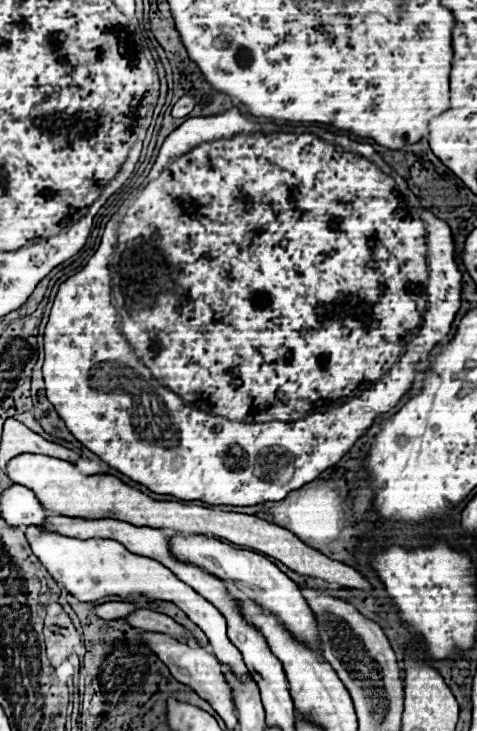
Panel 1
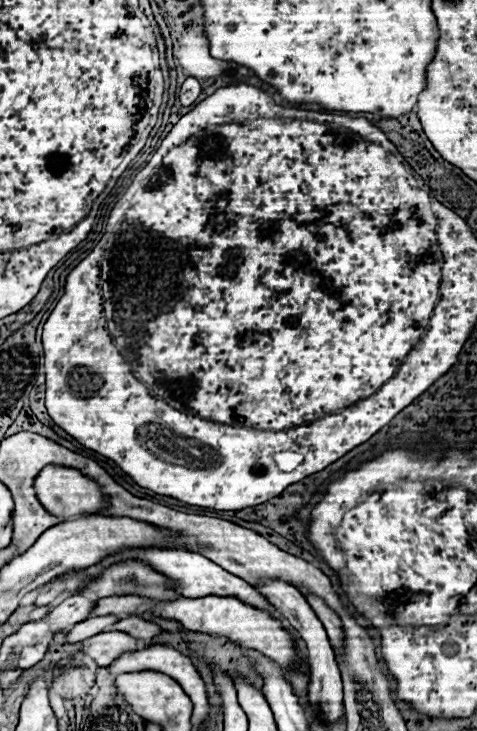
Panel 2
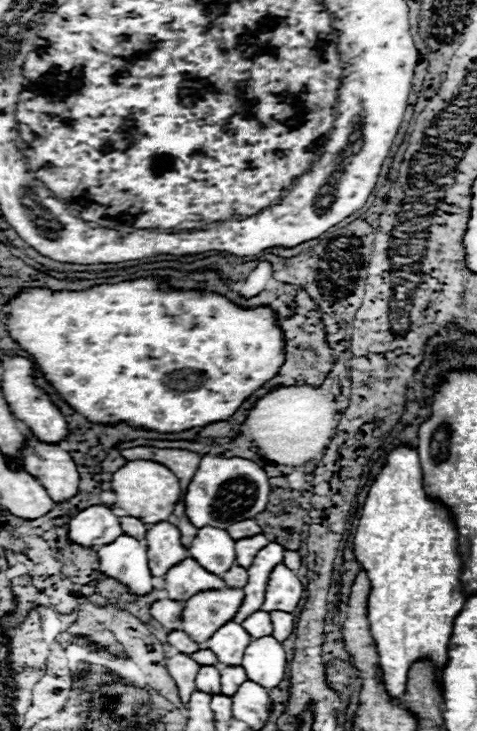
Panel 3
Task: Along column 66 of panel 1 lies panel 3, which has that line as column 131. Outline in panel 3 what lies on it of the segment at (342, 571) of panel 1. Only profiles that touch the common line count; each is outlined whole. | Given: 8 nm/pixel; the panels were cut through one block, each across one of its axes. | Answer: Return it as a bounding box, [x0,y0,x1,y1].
[112,460,180,524]

